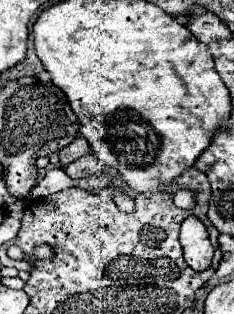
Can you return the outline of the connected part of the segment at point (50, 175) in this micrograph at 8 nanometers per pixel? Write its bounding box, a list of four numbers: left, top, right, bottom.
[28,170,76,200]

